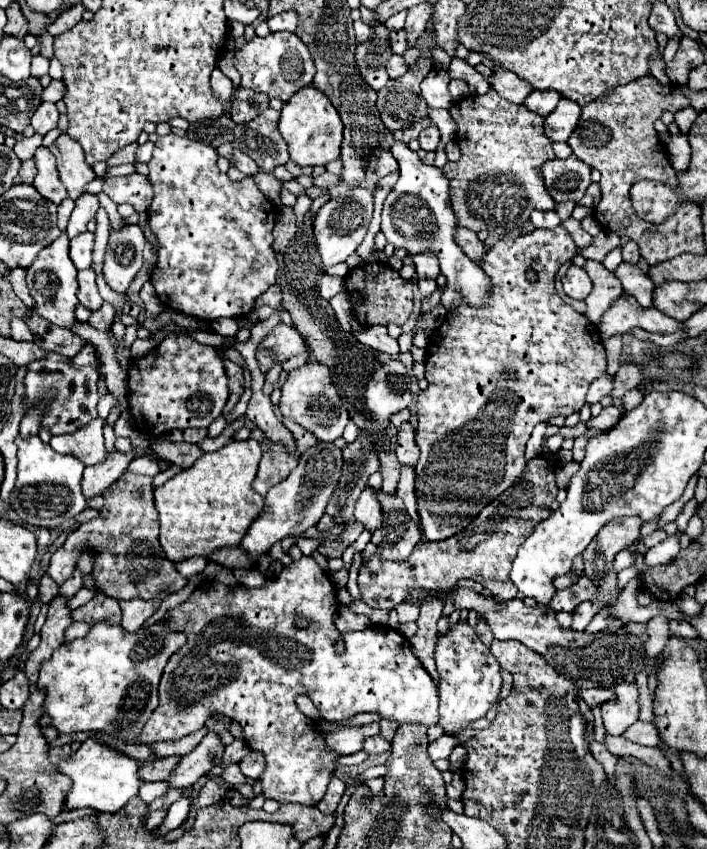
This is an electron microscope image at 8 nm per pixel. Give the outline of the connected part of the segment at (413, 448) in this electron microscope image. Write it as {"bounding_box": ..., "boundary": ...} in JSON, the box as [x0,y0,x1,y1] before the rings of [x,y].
{"bounding_box":[396,422,418,464],"boundary":[[[404,422],[400,428],[398,428],[398,440],[396,440],[396,454],[398,454],[398,460],[402,464],[414,464],[418,462],[418,446],[414,442],[414,428]]]}

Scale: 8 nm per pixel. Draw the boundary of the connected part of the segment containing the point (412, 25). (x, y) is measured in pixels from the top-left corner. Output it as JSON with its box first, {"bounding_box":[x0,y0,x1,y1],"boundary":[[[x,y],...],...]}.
{"bounding_box":[404,2,434,48],"boundary":[[[422,2],[422,4],[418,4],[418,6],[414,6],[414,8],[408,10],[406,26],[404,26],[408,48],[412,48],[418,42],[418,38],[422,36],[422,32],[426,30],[426,20],[432,14],[432,8],[434,6],[430,6],[428,2]]]}

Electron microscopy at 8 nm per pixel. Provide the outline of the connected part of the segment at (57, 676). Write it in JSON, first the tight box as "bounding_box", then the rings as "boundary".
{"bounding_box":[38,622,186,744],"boundary":[[[98,622],[84,638],[76,638],[70,644],[58,646],[54,654],[42,662],[38,688],[46,692],[42,710],[50,716],[50,726],[60,734],[76,732],[106,732],[116,740],[134,744],[142,732],[146,720],[158,706],[158,682],[168,658],[186,644],[186,634],[170,632],[164,622],[156,622],[148,630],[126,634],[120,626]]]}

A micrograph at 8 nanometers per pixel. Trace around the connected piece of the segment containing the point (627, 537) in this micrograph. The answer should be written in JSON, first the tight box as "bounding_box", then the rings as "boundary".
{"bounding_box":[582,518,640,610],"boundary":[[[624,518],[624,522],[610,522],[606,524],[594,538],[594,542],[590,542],[590,546],[586,548],[586,552],[582,554],[584,558],[584,576],[590,578],[590,582],[594,586],[598,586],[598,594],[594,598],[590,598],[592,604],[598,604],[600,610],[608,608],[608,606],[614,606],[616,600],[618,600],[618,578],[616,578],[616,572],[614,572],[614,556],[628,548],[630,544],[634,544],[638,538],[640,538],[640,518]]]}

